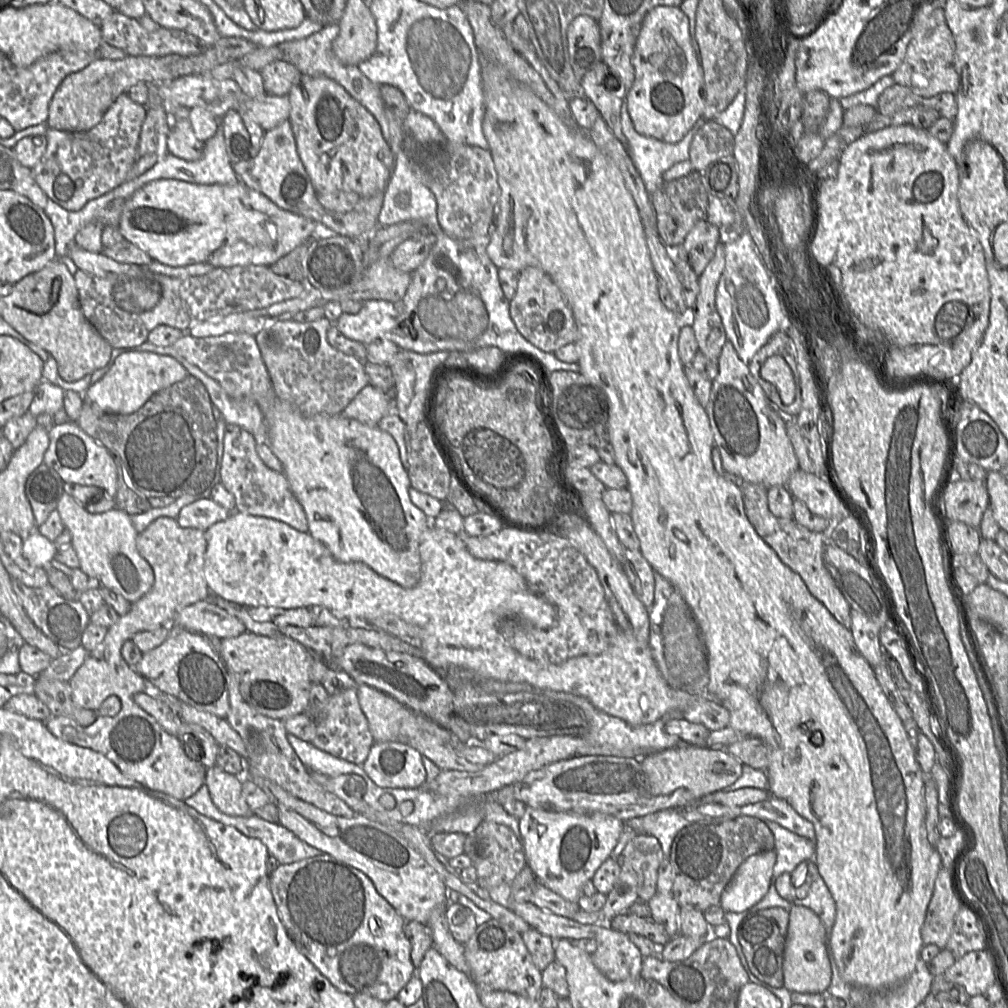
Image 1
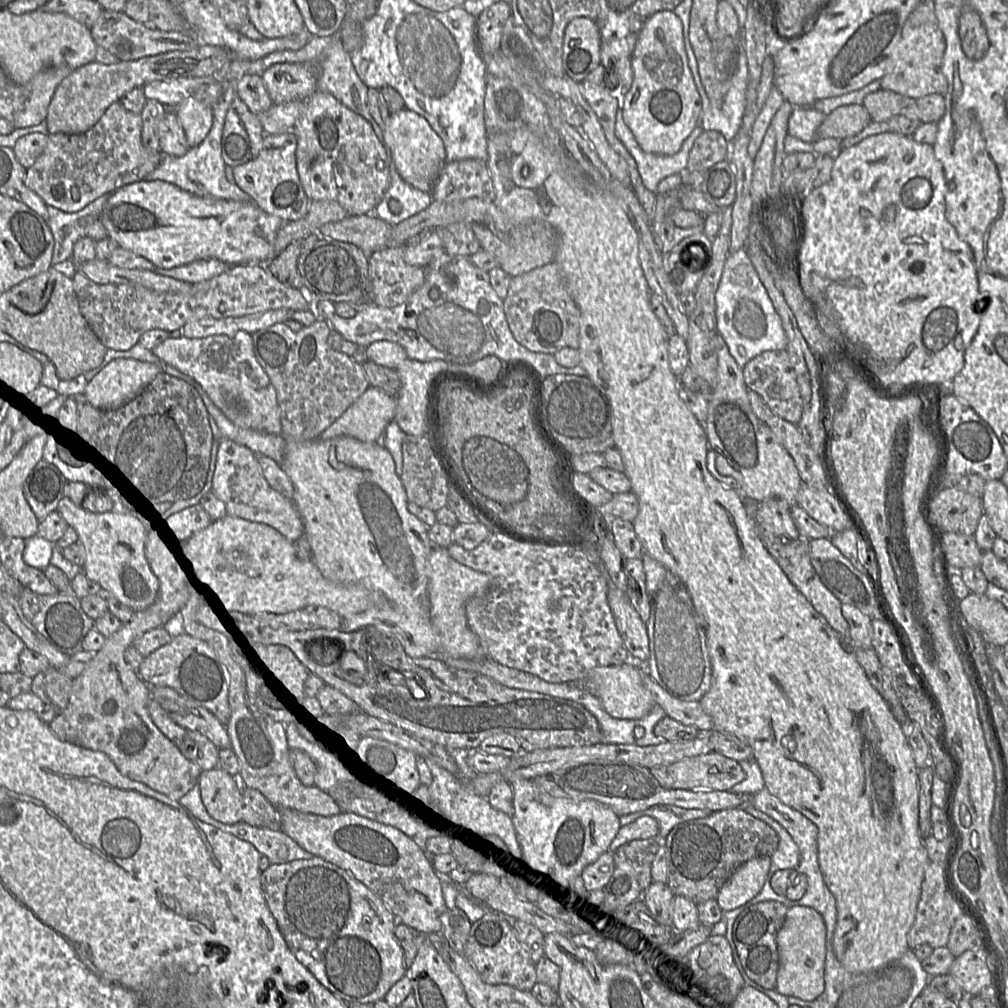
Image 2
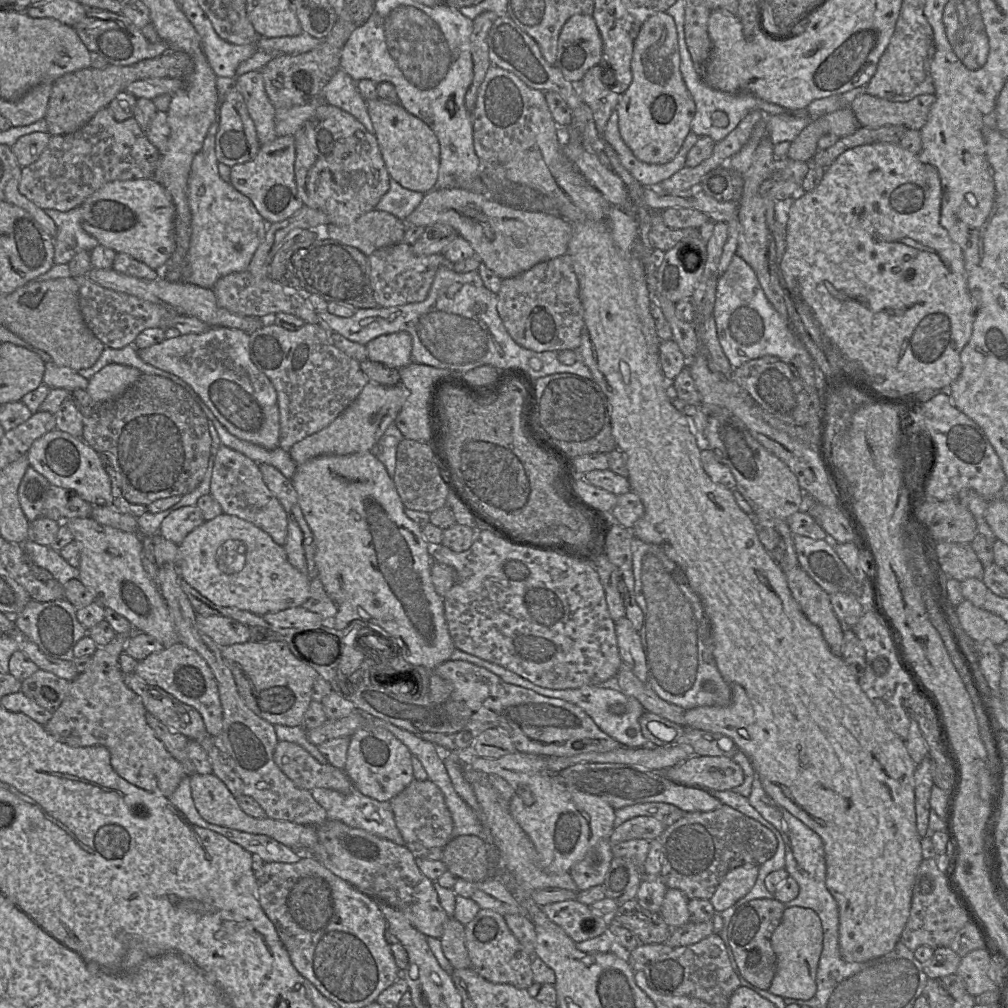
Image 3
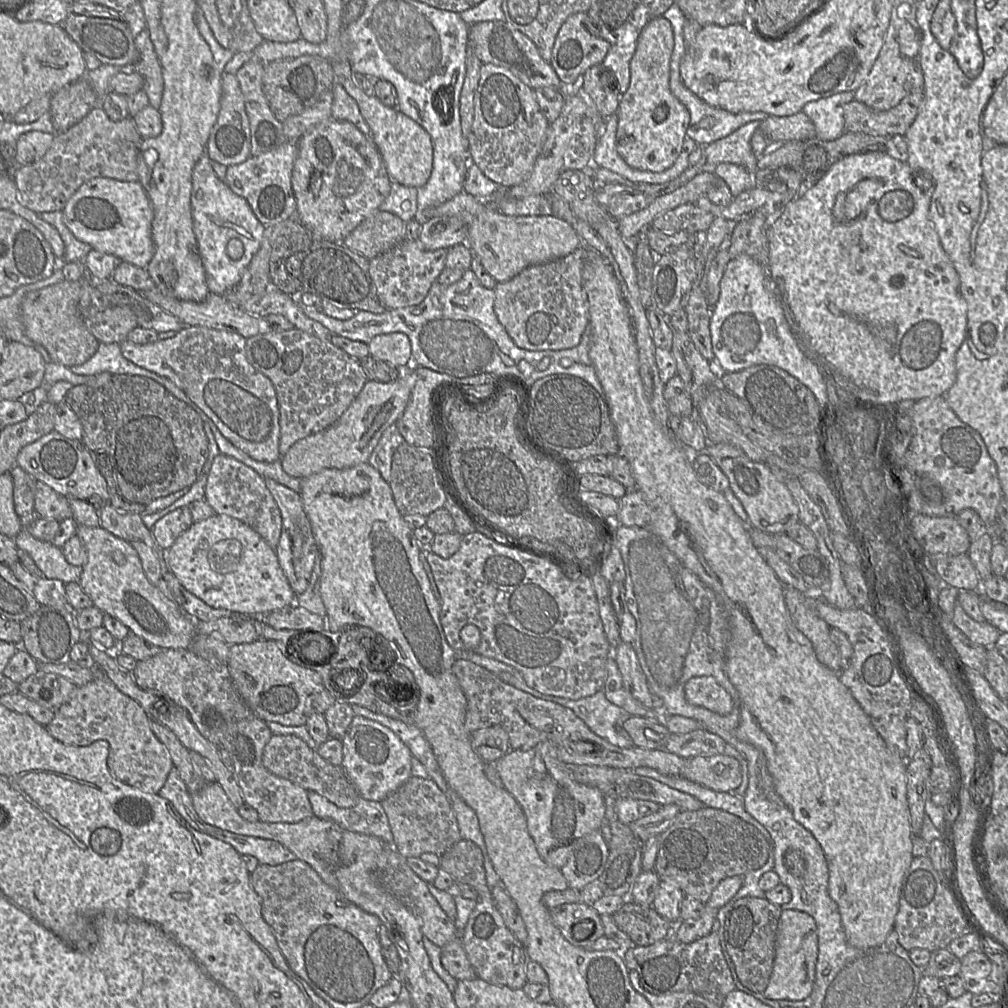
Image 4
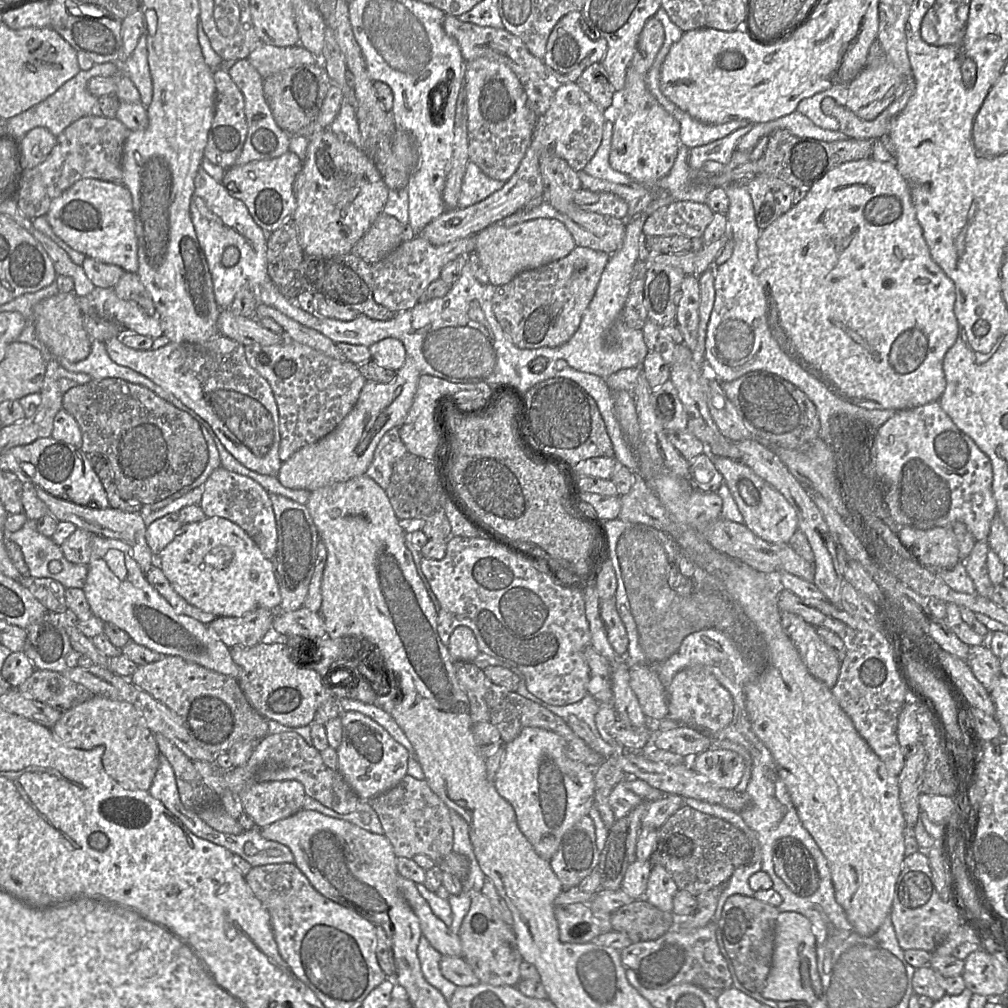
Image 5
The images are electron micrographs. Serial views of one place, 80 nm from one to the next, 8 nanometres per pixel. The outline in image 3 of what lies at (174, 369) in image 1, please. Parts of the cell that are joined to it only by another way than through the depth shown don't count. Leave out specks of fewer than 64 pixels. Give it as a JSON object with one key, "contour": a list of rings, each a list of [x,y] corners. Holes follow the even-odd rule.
{"contour":[[[109,364],[88,380],[86,391],[97,401],[106,401],[122,395],[141,375],[138,369]]]}

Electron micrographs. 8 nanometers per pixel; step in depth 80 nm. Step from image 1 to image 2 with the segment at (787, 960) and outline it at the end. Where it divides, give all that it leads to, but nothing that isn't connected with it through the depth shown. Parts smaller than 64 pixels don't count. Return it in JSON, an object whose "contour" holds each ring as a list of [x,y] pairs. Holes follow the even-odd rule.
{"contour":[[[808,906],[788,908],[783,925],[776,936],[779,968],[775,990],[784,996],[811,1001],[824,990],[826,958],[826,925],[823,917]]]}

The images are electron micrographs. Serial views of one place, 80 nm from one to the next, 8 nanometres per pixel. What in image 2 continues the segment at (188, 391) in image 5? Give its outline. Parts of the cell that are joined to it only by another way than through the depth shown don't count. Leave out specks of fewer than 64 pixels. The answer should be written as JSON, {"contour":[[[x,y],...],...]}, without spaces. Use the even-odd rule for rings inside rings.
{"contour":[[[238,331],[235,334],[212,335],[204,338],[187,338],[182,335],[179,338],[168,338],[152,349],[152,352],[163,364],[174,367],[199,384],[213,404],[234,425],[274,435],[281,434],[282,425],[276,390],[255,358],[252,334]]]}

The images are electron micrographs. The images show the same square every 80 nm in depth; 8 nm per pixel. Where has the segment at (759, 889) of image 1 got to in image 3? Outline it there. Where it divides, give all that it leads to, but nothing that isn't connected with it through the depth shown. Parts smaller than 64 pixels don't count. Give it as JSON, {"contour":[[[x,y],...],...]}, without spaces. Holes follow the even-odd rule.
{"contour":[[[744,865],[730,871],[710,899],[716,913],[735,905],[755,885],[759,866]]]}

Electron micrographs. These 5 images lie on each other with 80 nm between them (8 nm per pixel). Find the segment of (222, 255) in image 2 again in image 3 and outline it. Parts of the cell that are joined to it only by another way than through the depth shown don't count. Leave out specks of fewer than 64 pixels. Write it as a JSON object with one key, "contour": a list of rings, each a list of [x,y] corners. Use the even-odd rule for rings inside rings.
{"contour":[[[135,179],[135,180],[116,180],[112,182],[106,183],[96,192],[94,192],[91,196],[89,196],[80,206],[81,209],[81,225],[83,229],[97,239],[99,245],[111,248],[115,250],[117,253],[125,253],[133,258],[145,263],[150,268],[159,270],[161,276],[161,270],[166,265],[166,263],[171,258],[174,250],[175,250],[175,239],[174,239],[174,217],[175,217],[175,207],[172,201],[170,194],[167,190],[156,180],[154,179]]]}

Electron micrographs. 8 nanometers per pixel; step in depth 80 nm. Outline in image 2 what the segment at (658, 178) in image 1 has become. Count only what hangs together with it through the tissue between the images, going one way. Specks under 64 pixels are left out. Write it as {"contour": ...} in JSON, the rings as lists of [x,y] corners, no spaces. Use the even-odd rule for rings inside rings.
{"contour":[[[620,98],[616,113],[615,135],[634,158],[643,185],[650,192],[656,193],[657,186],[663,179],[673,174],[678,174],[687,168],[690,150],[703,129],[700,125],[697,125],[683,142],[681,149],[674,155],[666,156],[646,153],[641,149],[633,133],[625,124],[622,108],[623,103]]]}

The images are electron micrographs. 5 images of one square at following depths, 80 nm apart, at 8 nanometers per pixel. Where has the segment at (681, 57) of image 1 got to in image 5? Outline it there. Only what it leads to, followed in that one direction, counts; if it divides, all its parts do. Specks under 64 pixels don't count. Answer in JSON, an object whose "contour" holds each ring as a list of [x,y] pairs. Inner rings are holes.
{"contour":[[[655,17],[648,19],[638,39],[637,52],[631,62],[624,88],[624,105],[614,120],[609,163],[611,167],[647,187],[665,177],[678,155],[680,124],[650,93],[646,75],[665,40],[662,23]]]}

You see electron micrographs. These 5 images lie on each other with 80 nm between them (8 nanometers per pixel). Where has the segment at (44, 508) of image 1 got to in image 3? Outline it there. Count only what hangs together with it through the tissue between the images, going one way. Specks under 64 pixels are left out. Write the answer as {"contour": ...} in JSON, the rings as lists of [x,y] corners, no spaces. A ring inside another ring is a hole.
{"contour":[[[29,467],[25,472],[18,489],[21,509],[29,522],[43,517],[43,506],[50,483],[48,480]]]}

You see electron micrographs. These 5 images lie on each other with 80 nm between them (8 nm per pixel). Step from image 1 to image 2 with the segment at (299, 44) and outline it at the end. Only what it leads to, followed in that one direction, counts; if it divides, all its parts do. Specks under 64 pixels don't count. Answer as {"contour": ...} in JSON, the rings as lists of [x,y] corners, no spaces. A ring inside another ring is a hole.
{"contour":[[[339,31],[336,34],[326,37],[312,36],[312,38],[300,49],[273,52],[258,60],[252,61],[249,68],[249,75],[258,74],[262,76],[263,72],[271,65],[283,62],[316,63],[319,68],[317,89],[332,94],[344,106],[366,119],[372,125],[376,135],[383,143],[383,135],[380,132],[378,123],[373,118],[368,108],[368,86],[364,84],[358,76],[352,64],[350,54],[343,48],[342,41],[339,37]]]}

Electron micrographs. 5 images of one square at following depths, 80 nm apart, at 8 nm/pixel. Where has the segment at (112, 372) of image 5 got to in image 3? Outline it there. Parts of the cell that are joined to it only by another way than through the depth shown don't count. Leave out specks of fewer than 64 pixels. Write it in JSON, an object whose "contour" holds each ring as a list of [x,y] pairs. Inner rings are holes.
{"contour":[[[128,345],[124,348],[120,349],[112,349],[109,347],[106,347],[99,359],[96,361],[96,363],[87,369],[79,370],[77,373],[87,380],[89,380],[93,375],[95,375],[97,372],[99,372],[101,369],[103,369],[105,366],[109,364],[120,364],[125,366],[130,366],[133,368],[138,369],[142,374],[146,375],[161,375],[163,377],[169,378],[174,383],[182,386],[184,389],[189,391],[191,395],[194,393],[191,387],[185,383],[183,380],[178,378],[177,376],[168,373],[168,372],[161,372],[155,368],[153,368],[151,365],[143,362],[138,354],[137,354],[138,348],[134,345]]]}

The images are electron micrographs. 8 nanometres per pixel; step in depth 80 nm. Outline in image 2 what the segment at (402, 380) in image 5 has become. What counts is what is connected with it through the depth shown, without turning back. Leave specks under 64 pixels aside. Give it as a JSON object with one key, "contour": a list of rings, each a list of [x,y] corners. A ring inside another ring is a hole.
{"contour":[[[369,386],[334,422],[317,437],[327,440],[350,436],[363,442],[376,442],[394,419],[396,399],[382,389]]]}

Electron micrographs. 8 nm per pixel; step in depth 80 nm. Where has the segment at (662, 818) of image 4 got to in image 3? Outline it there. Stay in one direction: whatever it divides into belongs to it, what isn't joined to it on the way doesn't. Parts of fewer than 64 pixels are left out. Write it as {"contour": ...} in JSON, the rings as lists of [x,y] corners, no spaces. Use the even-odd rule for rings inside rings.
{"contour":[[[637,816],[627,820],[623,824],[614,827],[608,841],[615,845],[631,839],[657,839],[667,828],[665,823],[651,816]]]}

